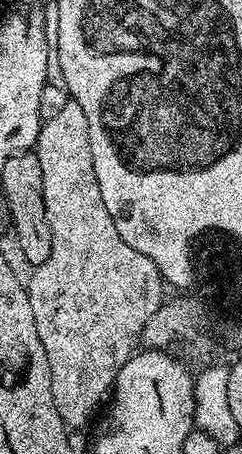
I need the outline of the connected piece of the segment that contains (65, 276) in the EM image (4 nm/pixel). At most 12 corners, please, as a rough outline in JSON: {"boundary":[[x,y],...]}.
{"boundary":[[82,104],[34,152],[26,285],[58,416],[86,425],[166,282],[102,204]]}

